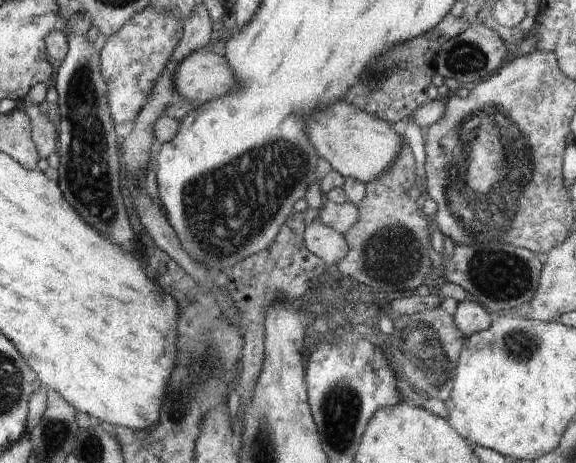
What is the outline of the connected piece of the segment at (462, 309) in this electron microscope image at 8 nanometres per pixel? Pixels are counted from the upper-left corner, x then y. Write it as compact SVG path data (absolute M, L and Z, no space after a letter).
M471 298L459 303L452 318L465 338L484 332L491 326L490 313Z

